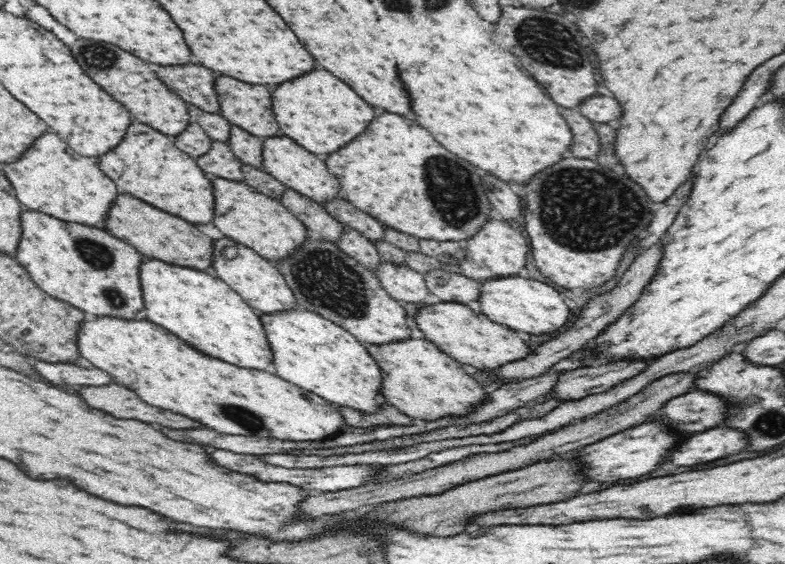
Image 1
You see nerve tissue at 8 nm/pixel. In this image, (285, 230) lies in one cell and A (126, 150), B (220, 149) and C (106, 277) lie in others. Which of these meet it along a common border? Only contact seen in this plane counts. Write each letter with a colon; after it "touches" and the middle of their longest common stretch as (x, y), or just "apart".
A: touches (213, 198)
B: touches (226, 178)
C: apart

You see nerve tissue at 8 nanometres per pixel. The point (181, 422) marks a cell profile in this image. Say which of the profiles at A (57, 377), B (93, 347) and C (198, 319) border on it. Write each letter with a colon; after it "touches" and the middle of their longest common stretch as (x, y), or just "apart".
A: touches (98, 385)
B: touches (158, 407)
C: apart

